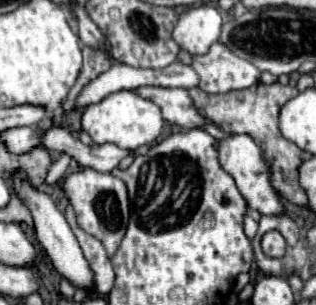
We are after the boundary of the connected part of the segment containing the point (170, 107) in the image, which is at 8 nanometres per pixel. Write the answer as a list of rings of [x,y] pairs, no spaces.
[[[138,87],[134,89],[136,95],[144,97],[144,99],[150,99],[152,103],[156,103],[160,109],[162,109],[162,117],[174,125],[180,125],[184,129],[194,129],[194,127],[200,127],[204,123],[210,123],[206,117],[202,117],[196,109],[194,109],[194,103],[190,101],[188,97],[188,91],[186,89],[164,89],[164,87]]]

